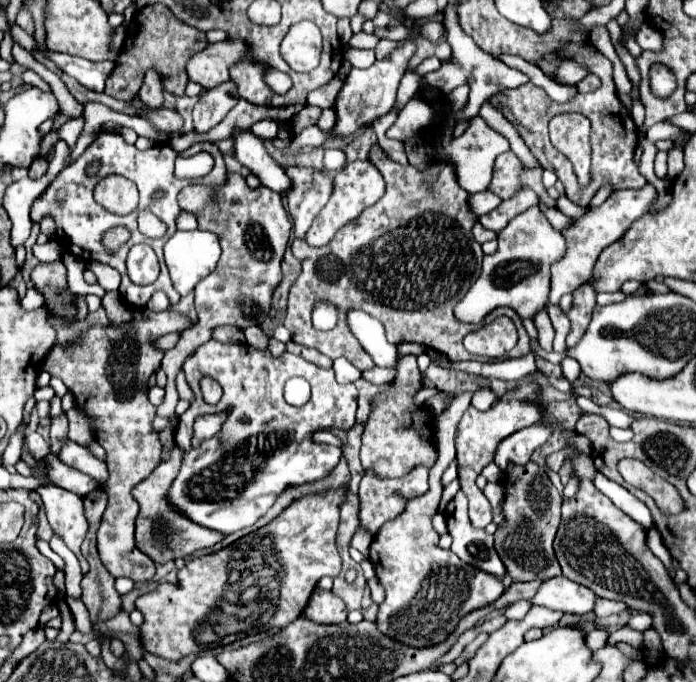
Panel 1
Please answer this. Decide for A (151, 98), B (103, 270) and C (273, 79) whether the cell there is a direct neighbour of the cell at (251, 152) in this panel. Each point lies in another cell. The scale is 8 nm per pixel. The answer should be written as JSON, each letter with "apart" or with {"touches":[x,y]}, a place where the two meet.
{"A":"apart","B":"apart","C":"apart"}

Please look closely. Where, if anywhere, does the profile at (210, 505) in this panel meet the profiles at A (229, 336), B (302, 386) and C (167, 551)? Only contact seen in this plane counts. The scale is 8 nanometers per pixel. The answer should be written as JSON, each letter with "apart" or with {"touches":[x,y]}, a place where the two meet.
{"A":{"touches":[225,342]},"B":{"touches":[310,391]},"C":{"touches":[176,508]}}

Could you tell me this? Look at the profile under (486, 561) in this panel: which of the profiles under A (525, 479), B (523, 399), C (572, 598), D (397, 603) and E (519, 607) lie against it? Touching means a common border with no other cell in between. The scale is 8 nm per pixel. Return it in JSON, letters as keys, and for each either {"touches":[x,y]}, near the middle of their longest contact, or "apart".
{"A":{"touches":[499,555]},"B":{"touches":[465,495]},"C":"apart","D":{"touches":[473,566]},"E":"apart"}

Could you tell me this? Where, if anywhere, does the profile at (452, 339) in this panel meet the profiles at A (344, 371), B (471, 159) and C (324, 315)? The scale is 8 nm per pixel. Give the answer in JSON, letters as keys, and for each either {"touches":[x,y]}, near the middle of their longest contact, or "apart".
{"A":{"touches":[349,361]},"B":{"touches":[454,174]},"C":{"touches":[311,314]}}

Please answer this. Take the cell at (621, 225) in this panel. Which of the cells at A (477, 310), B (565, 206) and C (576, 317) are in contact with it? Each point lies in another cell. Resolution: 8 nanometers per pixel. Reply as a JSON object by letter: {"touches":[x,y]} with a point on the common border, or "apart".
{"A":{"touches":[555,262]},"B":{"touches":[582,215]},"C":{"touches":[581,285]}}

